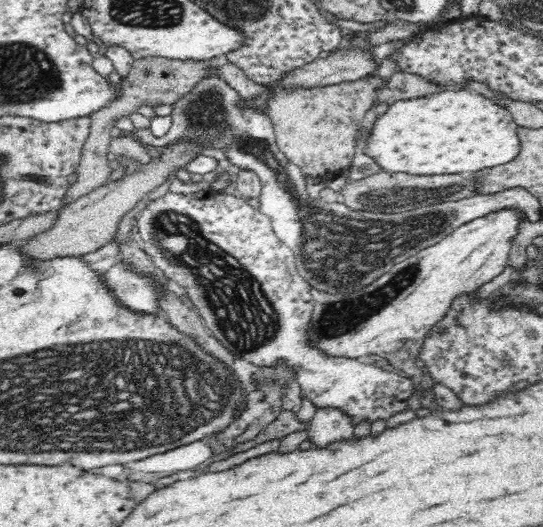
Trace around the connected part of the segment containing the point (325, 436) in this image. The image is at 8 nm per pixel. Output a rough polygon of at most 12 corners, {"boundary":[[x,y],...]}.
{"boundary":[[318,407],[308,435],[319,447],[353,437],[353,416]]}

